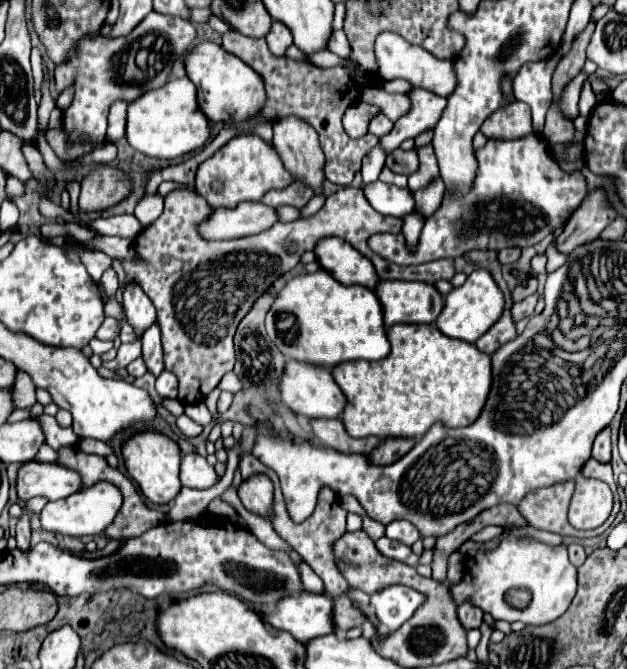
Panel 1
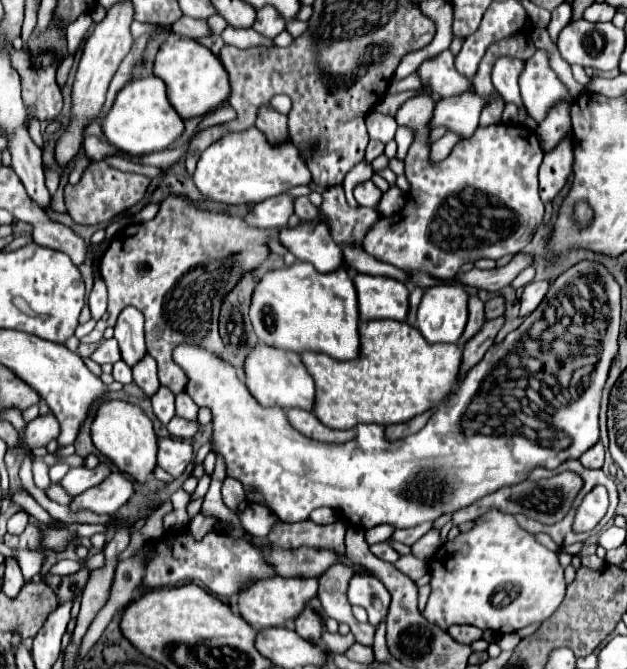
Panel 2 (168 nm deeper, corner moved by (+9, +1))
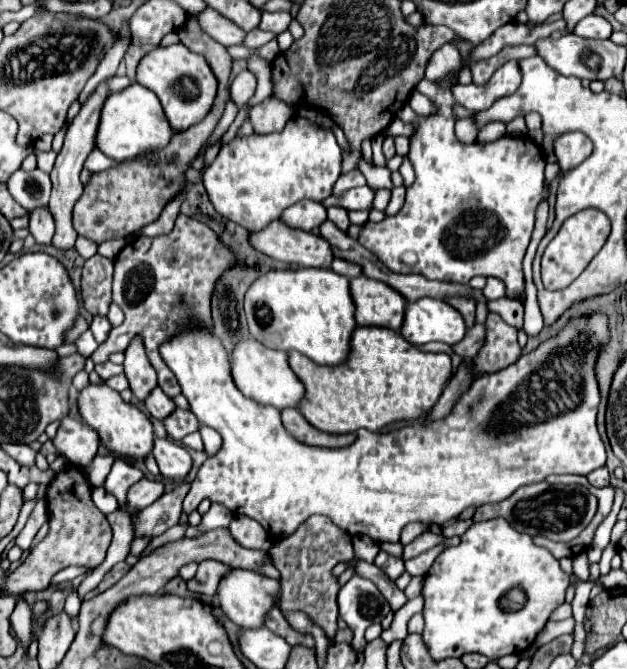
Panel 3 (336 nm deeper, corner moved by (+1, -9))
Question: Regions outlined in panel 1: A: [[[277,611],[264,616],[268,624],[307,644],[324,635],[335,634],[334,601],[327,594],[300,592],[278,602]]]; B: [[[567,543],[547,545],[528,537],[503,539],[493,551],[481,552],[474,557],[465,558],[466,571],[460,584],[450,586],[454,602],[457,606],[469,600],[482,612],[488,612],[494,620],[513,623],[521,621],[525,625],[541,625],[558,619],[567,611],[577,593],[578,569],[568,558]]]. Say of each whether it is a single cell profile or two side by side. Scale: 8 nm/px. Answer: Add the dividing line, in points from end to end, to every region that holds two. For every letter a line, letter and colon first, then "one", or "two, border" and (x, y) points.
A: one
B: one

